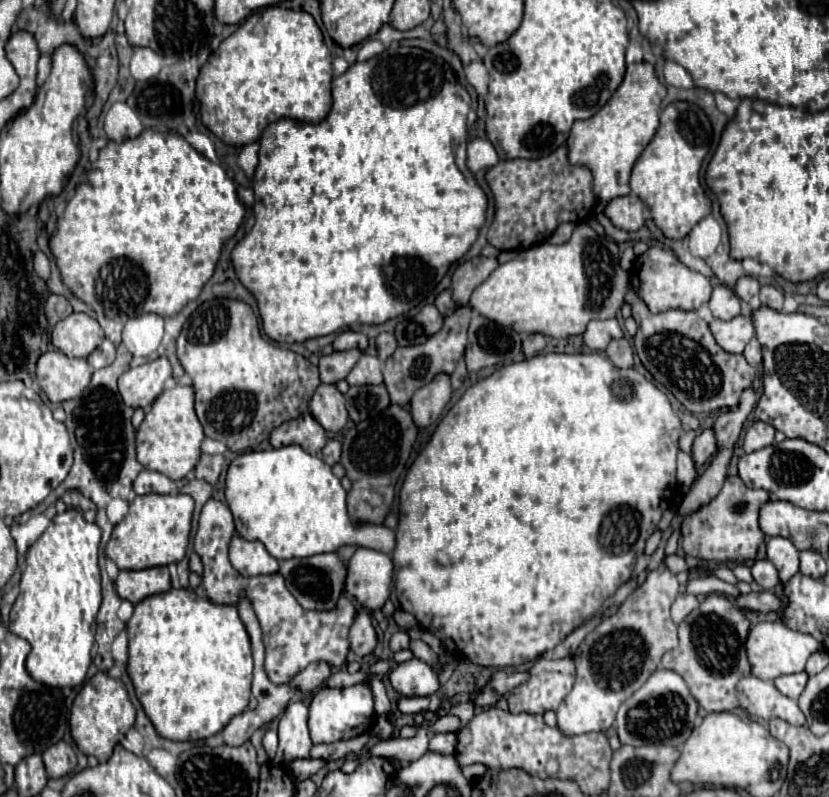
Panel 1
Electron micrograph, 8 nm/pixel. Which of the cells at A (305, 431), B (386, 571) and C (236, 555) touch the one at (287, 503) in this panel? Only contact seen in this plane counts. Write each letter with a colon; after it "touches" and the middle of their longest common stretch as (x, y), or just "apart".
A: touches (298, 445)
B: touches (374, 549)
C: touches (262, 543)

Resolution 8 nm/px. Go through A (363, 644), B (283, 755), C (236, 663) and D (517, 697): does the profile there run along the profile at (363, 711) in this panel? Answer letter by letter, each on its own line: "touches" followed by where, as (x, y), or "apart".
A: apart
B: touches (307, 726)
C: apart
D: apart

